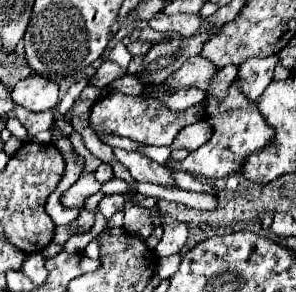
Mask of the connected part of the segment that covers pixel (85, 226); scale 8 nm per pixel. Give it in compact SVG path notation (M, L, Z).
M83 209L80 212L78 218L72 222L72 226L76 227L77 234L83 233L83 231L89 231L94 223L95 214L90 210Z

